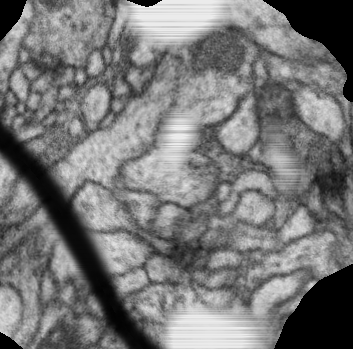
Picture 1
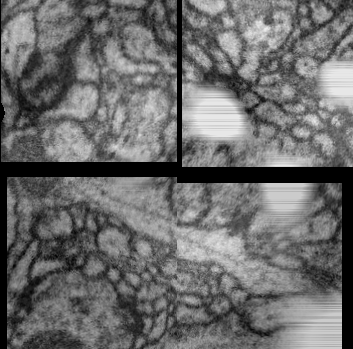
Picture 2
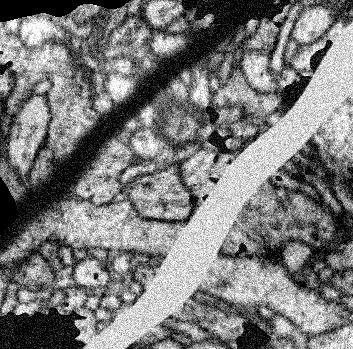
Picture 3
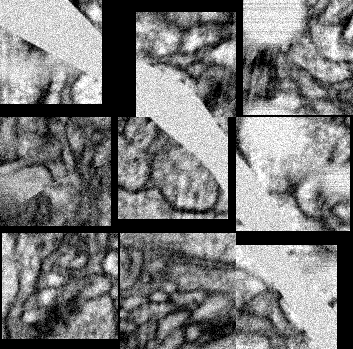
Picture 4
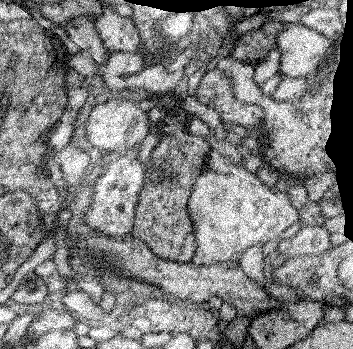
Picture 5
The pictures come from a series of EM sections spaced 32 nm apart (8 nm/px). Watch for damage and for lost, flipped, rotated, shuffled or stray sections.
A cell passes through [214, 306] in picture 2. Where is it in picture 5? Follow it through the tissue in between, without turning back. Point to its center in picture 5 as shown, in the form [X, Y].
[236, 331]

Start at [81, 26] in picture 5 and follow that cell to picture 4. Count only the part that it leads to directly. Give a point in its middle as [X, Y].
[164, 39]

